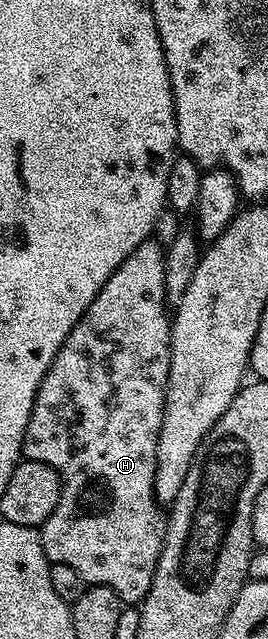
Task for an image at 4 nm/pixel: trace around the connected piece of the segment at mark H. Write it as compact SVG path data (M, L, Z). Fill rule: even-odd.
M148 240L141 243L105 280L101 292L89 304L89 308L81 316L79 323L69 332L69 336L61 344L57 356L53 356L53 364L45 372L41 384L37 388L37 396L33 400L33 410L29 416L29 424L25 428L23 437L22 457L29 462L49 464L58 472L63 487L57 508L45 520L39 530L39 539L43 545L43 551L48 562L57 564L69 564L69 568L77 571L88 586L107 586L119 597L120 603L139 604L149 592L153 584L155 569L159 563L159 553L163 547L163 531L165 529L165 514L160 503L155 500L155 457L157 456L157 440L161 432L161 420L163 419L163 406L167 403L167 377L171 367L171 324L169 307L165 298L165 250L159 242Z

